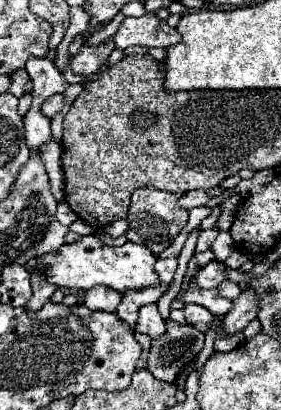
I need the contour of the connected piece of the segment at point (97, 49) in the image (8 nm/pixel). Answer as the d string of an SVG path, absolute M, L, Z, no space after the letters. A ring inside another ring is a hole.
M99 44L99 46L81 46L79 54L71 58L71 70L79 76L93 76L101 70L101 66L107 62L109 54L115 50L113 44Z

